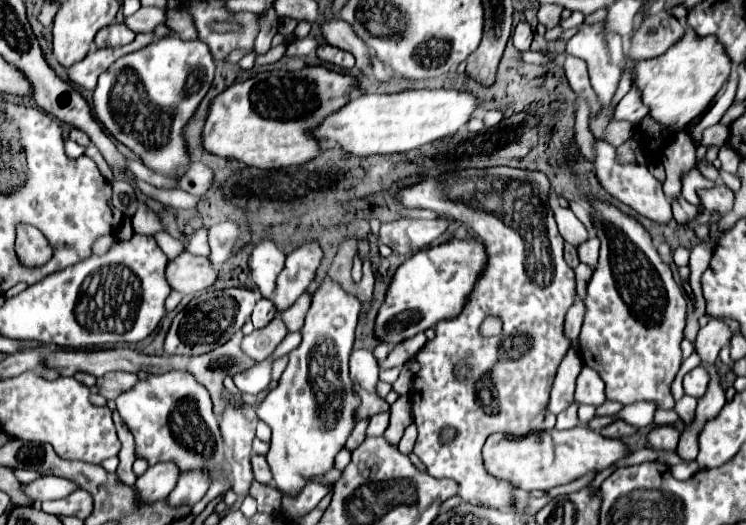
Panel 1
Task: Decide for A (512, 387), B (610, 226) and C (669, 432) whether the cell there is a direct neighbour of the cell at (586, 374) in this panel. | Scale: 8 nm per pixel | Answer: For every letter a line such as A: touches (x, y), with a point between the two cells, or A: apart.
A: apart
B: touches (599, 376)
C: apart

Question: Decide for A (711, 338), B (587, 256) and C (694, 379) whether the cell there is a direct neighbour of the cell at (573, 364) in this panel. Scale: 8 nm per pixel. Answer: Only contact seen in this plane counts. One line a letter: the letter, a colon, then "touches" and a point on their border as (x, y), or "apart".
A: apart
B: apart
C: apart

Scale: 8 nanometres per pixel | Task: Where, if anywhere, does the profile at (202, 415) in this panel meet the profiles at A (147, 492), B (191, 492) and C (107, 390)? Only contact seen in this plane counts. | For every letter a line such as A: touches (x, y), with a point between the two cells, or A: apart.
A: touches (168, 461)
B: touches (199, 469)
C: touches (126, 390)

